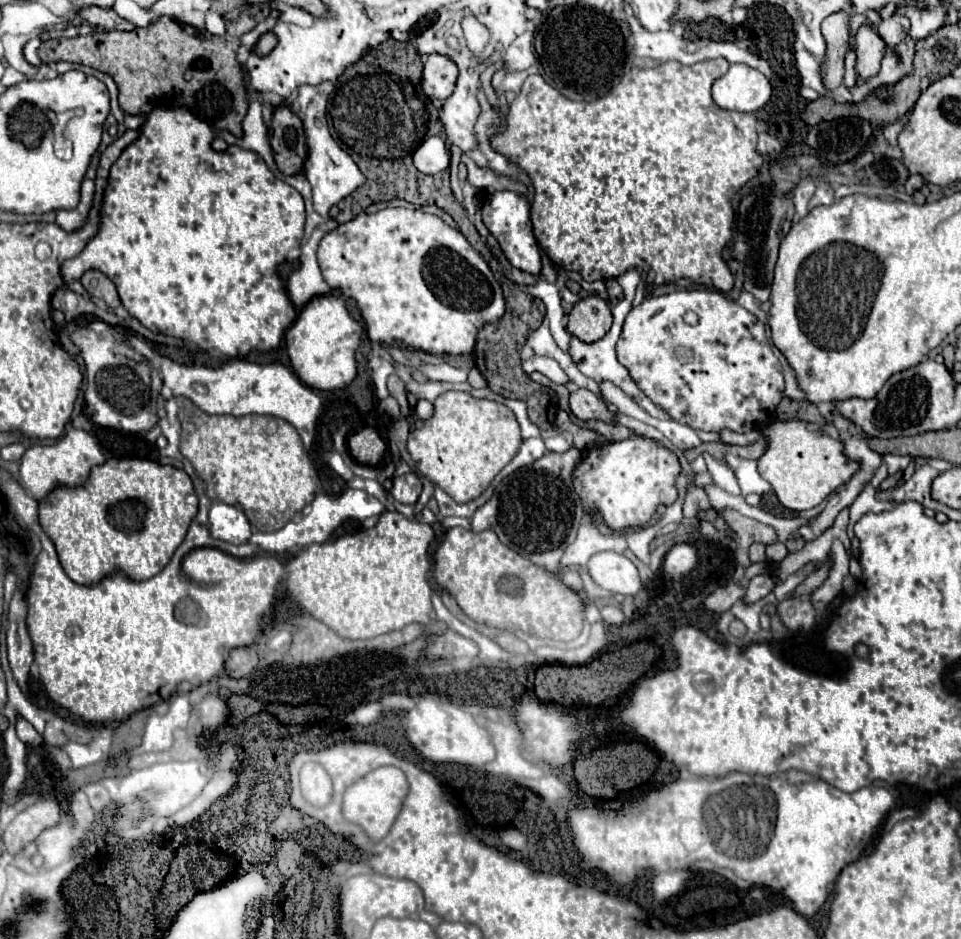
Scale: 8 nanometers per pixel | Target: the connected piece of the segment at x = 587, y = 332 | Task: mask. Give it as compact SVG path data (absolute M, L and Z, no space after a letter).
M593 294L587 298L581 298L573 310L569 312L569 332L583 342L595 342L597 338L603 338L605 332L611 326L611 306L601 296Z

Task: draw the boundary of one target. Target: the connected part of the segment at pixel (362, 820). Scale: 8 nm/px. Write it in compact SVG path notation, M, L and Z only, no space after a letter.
M377 768L371 774L367 774L365 778L361 778L359 782L355 782L343 798L343 816L347 822L357 824L363 828L363 832L373 840L379 842L391 828L391 824L395 822L399 810L401 810L401 802L407 794L407 780L405 774L399 768Z

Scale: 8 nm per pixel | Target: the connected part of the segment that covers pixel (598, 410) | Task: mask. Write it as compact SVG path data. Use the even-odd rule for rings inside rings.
M575 388L571 392L571 400L569 400L569 408L573 412L573 416L577 416L579 420L603 420L607 424L615 422L615 412L611 412L607 408L607 404L603 402L601 396L593 394L591 390L585 388Z

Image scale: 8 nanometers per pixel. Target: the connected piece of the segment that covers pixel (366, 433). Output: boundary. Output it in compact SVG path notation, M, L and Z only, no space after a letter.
M363 426L363 428L357 428L351 436L349 436L349 452L351 456L359 462L359 464L365 464L365 466L377 466L385 452L387 452L387 444L383 442L383 438L377 434L375 428L371 426Z

